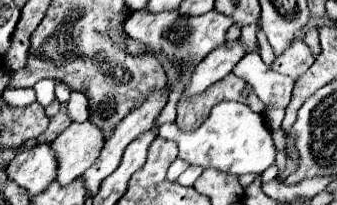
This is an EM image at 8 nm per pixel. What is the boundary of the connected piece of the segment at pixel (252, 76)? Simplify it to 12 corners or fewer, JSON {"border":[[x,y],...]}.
{"border":[[246,53],[234,75],[246,79],[266,107],[286,107],[294,81]]}

